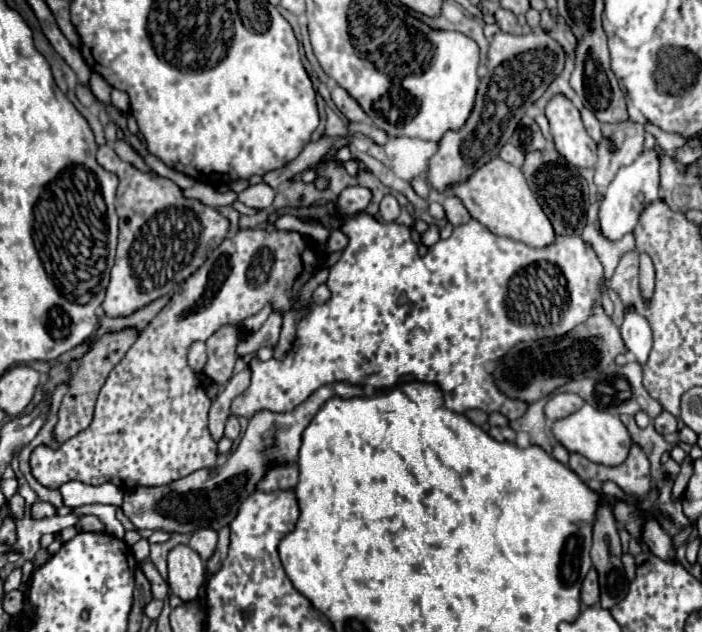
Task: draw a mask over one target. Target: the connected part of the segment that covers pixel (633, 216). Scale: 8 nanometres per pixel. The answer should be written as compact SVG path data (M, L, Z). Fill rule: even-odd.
M661 148L643 150L643 154L637 160L633 160L629 166L621 166L619 168L619 172L613 178L613 182L607 186L605 198L603 198L601 208L599 208L599 224L601 224L601 232L603 232L605 238L609 238L609 240L623 238L627 232L631 232L635 228L641 210L649 202L659 198L661 154L663 154Z

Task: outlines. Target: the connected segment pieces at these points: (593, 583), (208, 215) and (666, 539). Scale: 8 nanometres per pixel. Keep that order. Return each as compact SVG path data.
M591 568L587 578L583 580L583 588L581 588L581 602L585 606L595 606L599 604L599 582L597 582L597 572Z
M109 144L99 146L97 162L119 178L115 202L119 214L119 242L103 310L109 316L127 316L185 282L205 262L207 254L223 242L229 220L215 208L183 198L181 188L171 180L141 174L131 164L123 162Z
M647 518L645 524L641 526L641 542L647 544L649 550L663 560L675 556L675 548L671 546L671 536L667 536L667 532L659 526L655 518Z

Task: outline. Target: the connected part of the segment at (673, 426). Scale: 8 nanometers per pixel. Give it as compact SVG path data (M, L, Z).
M663 410L663 412L653 420L653 426L655 426L655 430L657 430L659 434L663 434L663 436L679 430L679 428L677 428L677 420L675 420L675 416L671 416L667 410Z

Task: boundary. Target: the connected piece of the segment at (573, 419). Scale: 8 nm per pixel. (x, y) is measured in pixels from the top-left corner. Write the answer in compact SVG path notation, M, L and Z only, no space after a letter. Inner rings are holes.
M585 404L575 414L557 420L553 424L553 434L569 452L579 452L585 458L589 458L591 462L597 462L597 464L603 464L603 466L623 464L627 460L629 448L633 446L631 434L625 428L625 424L619 420L619 416L607 414L607 412L599 412L589 404Z

